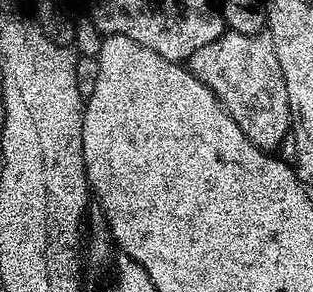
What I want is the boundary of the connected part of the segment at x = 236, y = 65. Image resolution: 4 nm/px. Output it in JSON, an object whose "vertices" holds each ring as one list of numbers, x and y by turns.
{"vertices":[[226,31,219,39,207,43,207,47,199,47,187,58,187,68,195,79,199,79,221,102,222,107,235,119,235,123,247,135,253,145,266,151,276,150,276,145,291,133,291,114,287,99,287,83,283,79,283,67,279,67,279,55,275,55,273,41,268,32,234,33]]}

